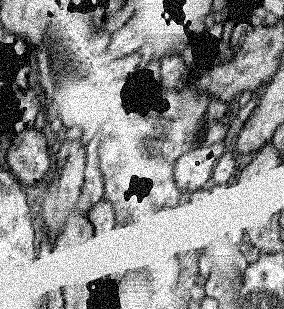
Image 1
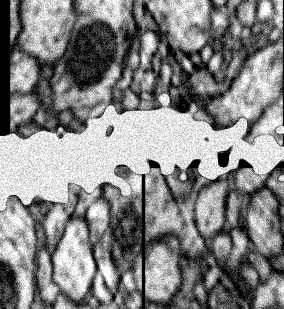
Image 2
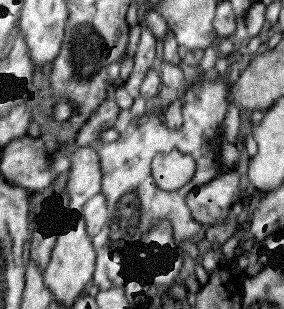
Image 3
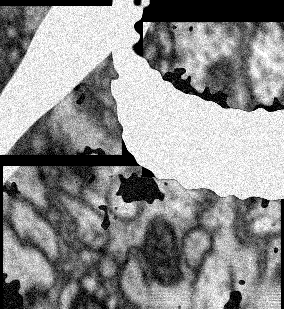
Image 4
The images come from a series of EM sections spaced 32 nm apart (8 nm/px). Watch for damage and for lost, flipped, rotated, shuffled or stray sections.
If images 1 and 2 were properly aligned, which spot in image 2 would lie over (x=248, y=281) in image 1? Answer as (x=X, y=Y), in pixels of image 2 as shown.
(x=259, y=297)

